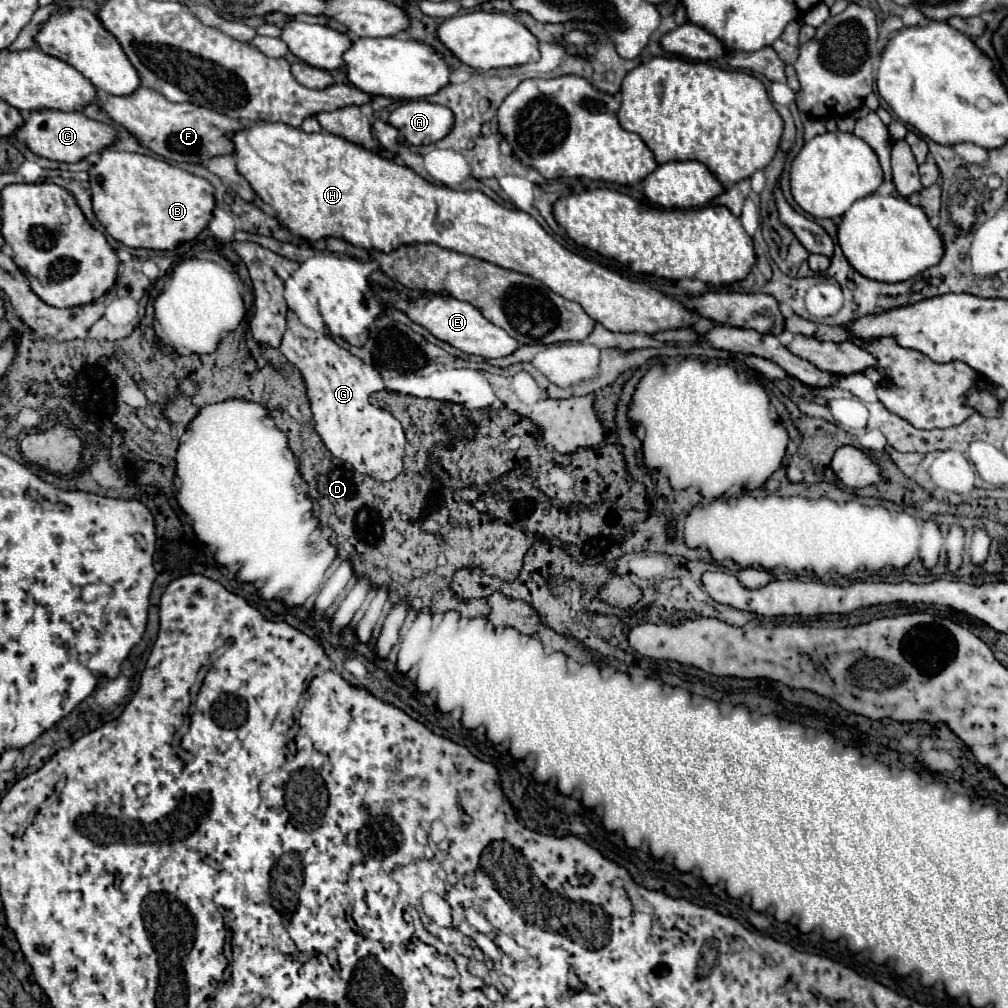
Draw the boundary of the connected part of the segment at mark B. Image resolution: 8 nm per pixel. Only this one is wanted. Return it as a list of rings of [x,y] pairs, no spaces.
[[[107,148],[101,152],[99,164],[89,170],[93,212],[97,220],[105,226],[105,230],[119,242],[131,248],[149,248],[149,250],[173,250],[181,242],[193,240],[213,218],[215,210],[215,194],[213,186],[205,182],[205,178],[193,176],[177,166],[167,164],[165,160],[157,160],[145,154],[135,152],[119,152]]]

